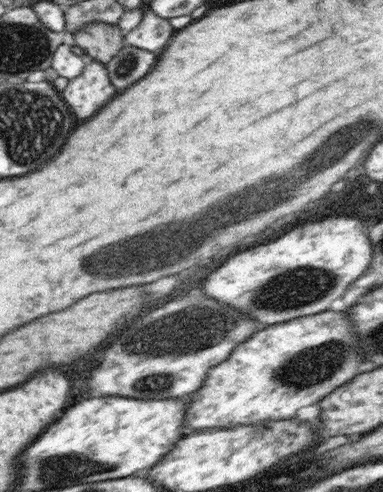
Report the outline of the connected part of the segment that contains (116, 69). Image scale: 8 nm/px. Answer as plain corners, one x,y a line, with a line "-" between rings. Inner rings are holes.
123,39
123,46
118,54
115,54
111,61
104,64
109,82
114,88
127,88
129,84
133,84
135,80
139,80
141,76
145,76
151,66
155,64
155,56
147,50
141,50
130,46

